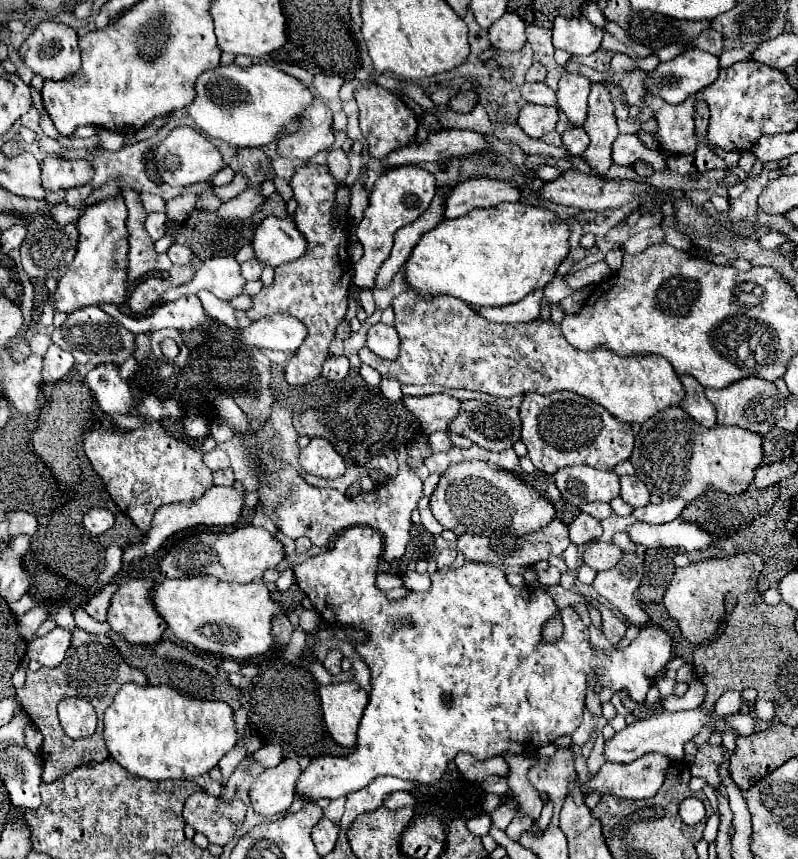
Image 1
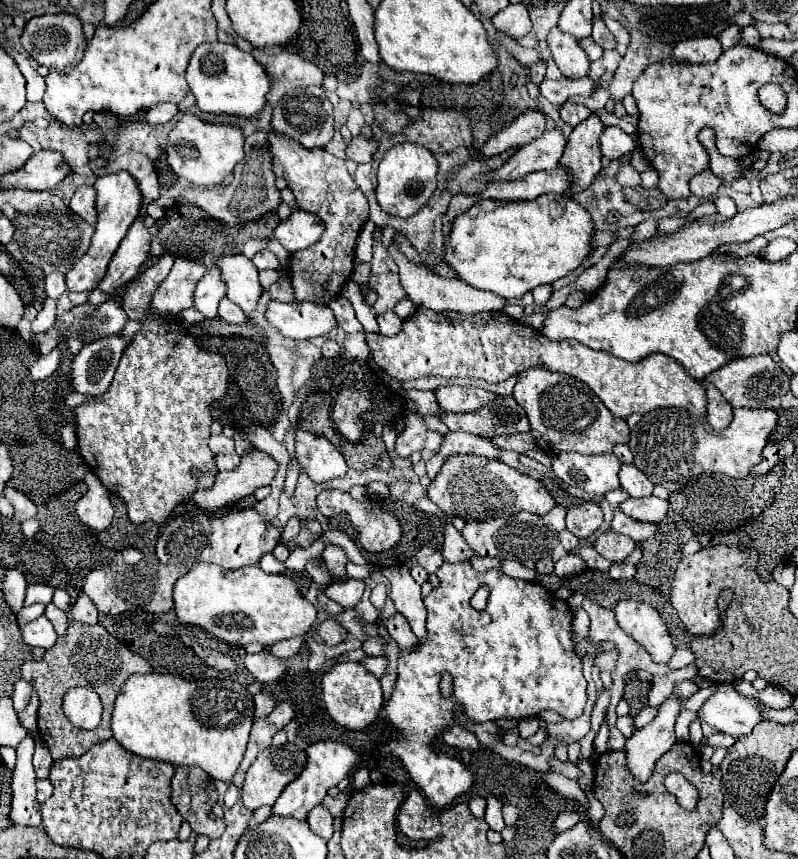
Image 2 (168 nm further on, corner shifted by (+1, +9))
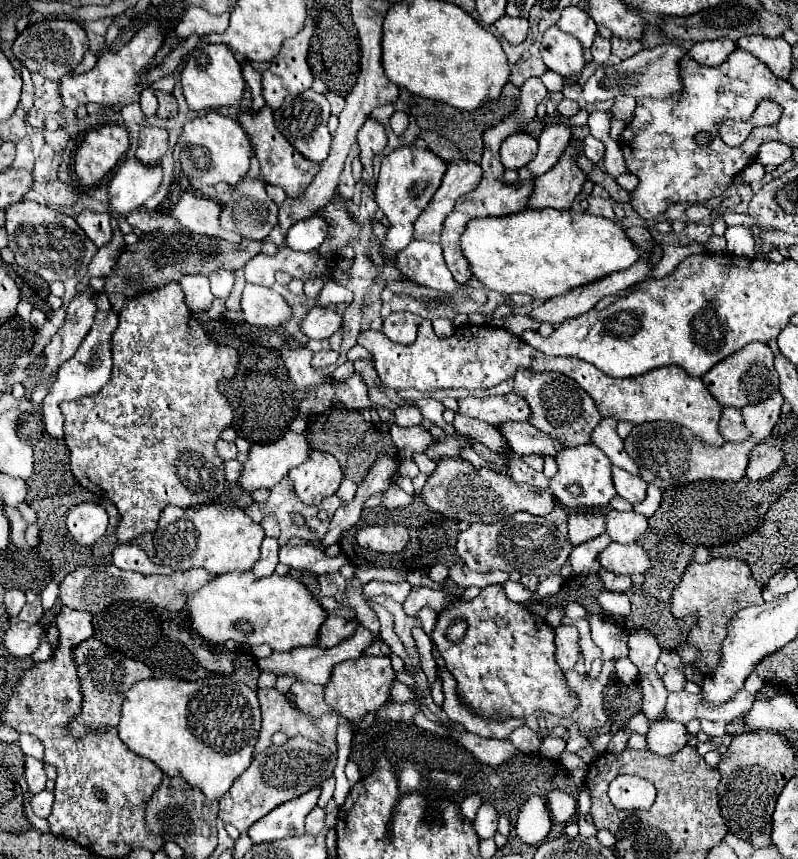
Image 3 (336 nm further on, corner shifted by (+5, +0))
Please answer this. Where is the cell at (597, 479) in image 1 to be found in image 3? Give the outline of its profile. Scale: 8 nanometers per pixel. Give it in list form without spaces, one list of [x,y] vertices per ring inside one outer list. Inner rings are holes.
[[[584,444],[578,448],[566,448],[560,454],[556,454],[556,462],[558,462],[558,472],[550,480],[550,488],[562,504],[566,504],[570,508],[606,506],[616,496],[614,482],[612,482],[612,462],[594,444]]]

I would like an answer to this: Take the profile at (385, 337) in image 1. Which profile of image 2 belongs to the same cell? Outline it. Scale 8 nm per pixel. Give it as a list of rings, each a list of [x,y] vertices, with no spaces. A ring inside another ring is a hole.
[[[386,311],[386,313],[380,313],[380,315],[378,315],[380,333],[386,335],[386,337],[392,337],[392,335],[396,335],[398,331],[402,331],[402,323],[404,323],[404,319],[398,317],[394,311]]]

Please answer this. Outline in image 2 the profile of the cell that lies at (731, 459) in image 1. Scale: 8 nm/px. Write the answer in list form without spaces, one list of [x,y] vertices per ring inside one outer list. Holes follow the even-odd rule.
[[[666,407],[646,413],[630,433],[630,451],[634,453],[634,465],[648,473],[654,483],[676,483],[682,489],[690,479],[698,475],[728,475],[742,479],[750,467],[760,461],[762,449],[768,443],[770,431],[776,427],[778,415],[774,409],[736,409],[732,423],[716,431],[706,419],[688,413],[686,409]]]

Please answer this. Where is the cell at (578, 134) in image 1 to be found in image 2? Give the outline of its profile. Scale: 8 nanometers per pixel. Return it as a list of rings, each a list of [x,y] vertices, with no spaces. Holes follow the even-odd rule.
[[[566,101],[566,103],[562,105],[562,109],[560,109],[562,121],[568,123],[568,125],[572,125],[572,127],[576,127],[578,123],[582,123],[590,113],[592,113],[592,111],[590,111],[586,105],[570,103],[570,101]]]

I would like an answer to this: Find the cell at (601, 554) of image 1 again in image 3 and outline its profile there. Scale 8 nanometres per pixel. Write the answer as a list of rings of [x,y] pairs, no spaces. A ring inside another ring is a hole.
[[[612,542],[600,552],[600,564],[614,574],[644,574],[650,566],[648,554],[640,544]]]

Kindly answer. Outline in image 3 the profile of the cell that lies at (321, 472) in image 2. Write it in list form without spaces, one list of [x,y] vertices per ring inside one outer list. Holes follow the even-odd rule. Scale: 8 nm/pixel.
[[[312,450],[304,464],[300,464],[300,466],[290,470],[288,478],[292,480],[296,494],[298,494],[298,498],[304,504],[320,504],[326,496],[330,496],[330,494],[334,494],[338,490],[338,486],[342,482],[342,470],[340,470],[338,460],[332,454],[326,454],[326,452],[320,452],[320,450]]]

